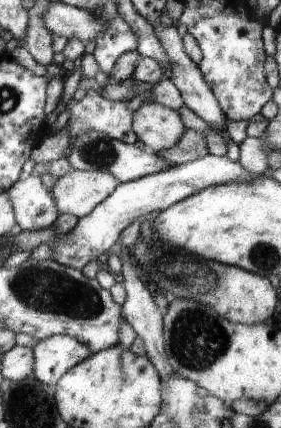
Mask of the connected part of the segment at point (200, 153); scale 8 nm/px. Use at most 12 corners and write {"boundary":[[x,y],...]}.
{"boundary":[[187,129],[174,148],[156,152],[174,166],[210,153],[207,137]]}

